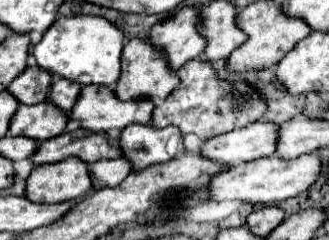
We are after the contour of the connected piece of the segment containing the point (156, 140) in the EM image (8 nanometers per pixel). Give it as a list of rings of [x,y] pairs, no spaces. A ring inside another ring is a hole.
[[[133,123],[119,135],[123,159],[131,163],[131,171],[141,171],[149,165],[171,161],[183,151],[183,135],[177,127],[155,129],[151,125]]]

